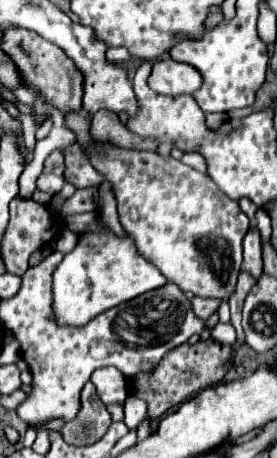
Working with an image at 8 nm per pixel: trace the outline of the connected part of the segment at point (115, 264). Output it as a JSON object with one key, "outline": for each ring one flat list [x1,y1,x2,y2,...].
{"outline":[[111,231,107,235,83,233,81,239,79,239,79,245,71,253,67,253,63,257,61,265,55,269,53,281,55,281,53,283,53,305,51,305,53,307,53,317,63,327,83,327,95,315,167,283,167,279,161,275,161,271,137,253,137,249,135,249,135,245,129,237,119,239]]}

